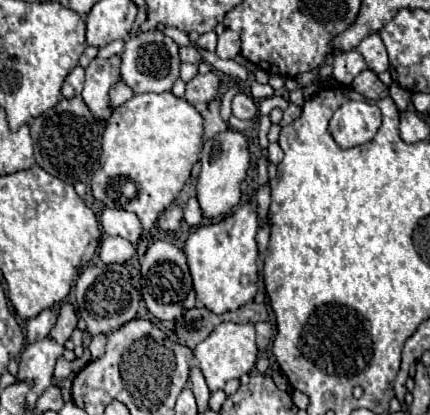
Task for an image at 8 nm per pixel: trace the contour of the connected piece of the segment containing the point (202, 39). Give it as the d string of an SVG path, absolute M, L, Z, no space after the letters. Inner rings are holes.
M207 32L207 34L201 34L201 36L199 36L197 46L199 46L201 50L215 52L215 42L217 42L217 34L215 34L215 32Z

